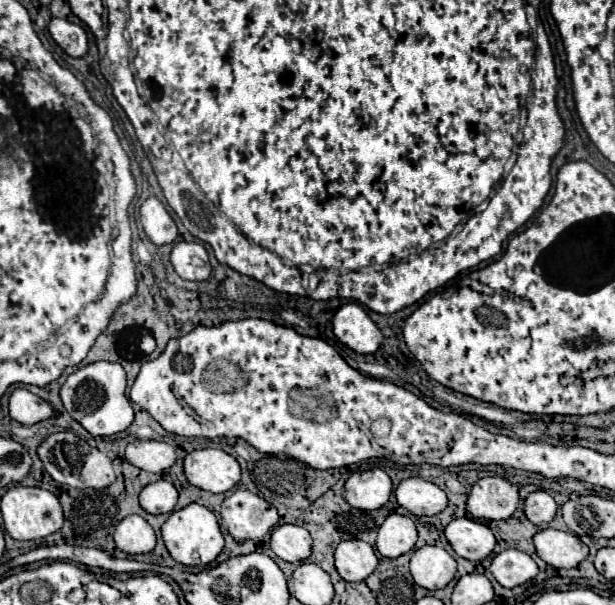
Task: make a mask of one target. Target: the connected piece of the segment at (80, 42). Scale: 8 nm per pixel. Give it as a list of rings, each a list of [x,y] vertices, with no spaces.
[[[53,18],[49,24],[49,32],[53,36],[53,40],[73,58],[81,58],[87,54],[89,50],[89,40],[87,40],[87,32],[73,22],[61,20],[61,18]]]

